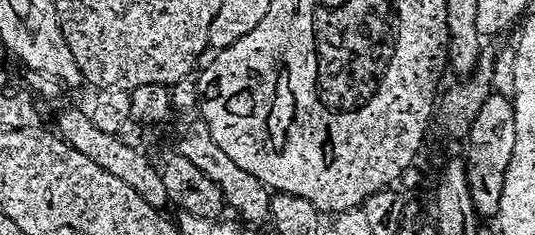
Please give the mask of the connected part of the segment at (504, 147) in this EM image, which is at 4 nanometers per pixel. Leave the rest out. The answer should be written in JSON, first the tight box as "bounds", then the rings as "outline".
{"bounds":[464,93,516,216],"outline":[[[492,93],[488,101],[480,105],[480,113],[476,113],[476,121],[472,121],[472,129],[466,145],[464,163],[471,203],[479,216],[497,216],[500,193],[504,189],[504,173],[512,157],[512,145],[516,145],[514,105],[507,96]]]}

